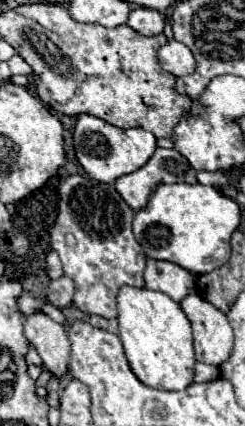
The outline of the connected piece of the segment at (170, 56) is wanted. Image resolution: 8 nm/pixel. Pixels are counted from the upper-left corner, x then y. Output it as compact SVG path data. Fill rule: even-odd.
M175 39L165 43L159 49L157 57L159 57L159 65L167 73L171 73L175 77L183 77L183 75L189 75L189 73L195 71L195 57L193 57L193 53L183 43L179 43Z

